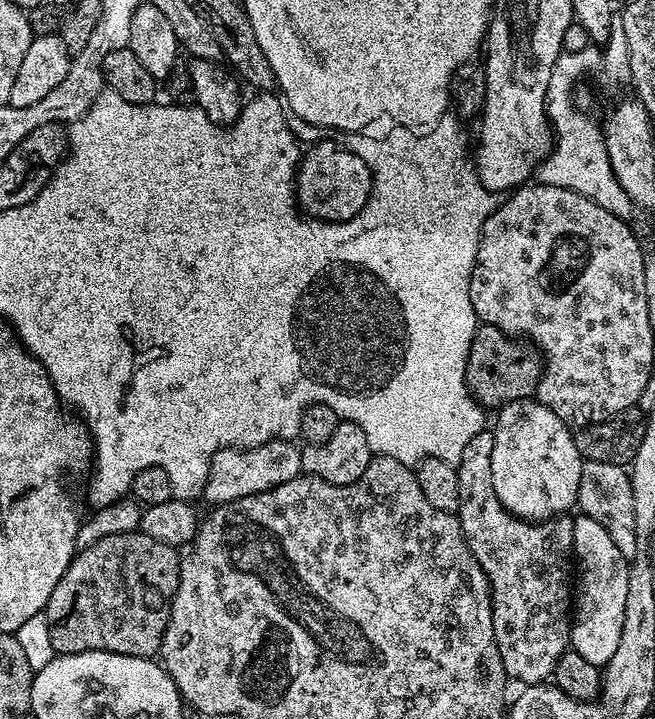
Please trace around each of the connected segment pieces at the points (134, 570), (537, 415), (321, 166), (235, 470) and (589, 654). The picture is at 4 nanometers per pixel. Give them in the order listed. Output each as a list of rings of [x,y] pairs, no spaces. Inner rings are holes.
[[[144,531],[112,533],[98,542],[81,547],[66,574],[54,586],[43,615],[50,626],[53,653],[61,656],[79,652],[113,652],[123,656],[155,657],[162,646],[172,609],[172,599],[180,581],[181,553]]]
[[[535,398],[505,404],[495,416],[490,474],[494,482],[494,494],[498,494],[498,502],[502,502],[504,509],[513,512],[519,520],[529,522],[547,522],[554,516],[565,515],[569,511],[568,507],[576,504],[578,482],[582,478],[582,466],[585,462],[576,445],[573,429],[563,424],[554,410]]]
[[[325,138],[309,147],[296,169],[296,203],[301,213],[313,220],[343,222],[361,215],[372,193],[372,172],[356,152]]]
[[[271,440],[253,448],[220,448],[212,455],[202,496],[212,506],[234,502],[298,478],[301,466],[300,448],[291,440]]]
[[[577,515],[572,521],[572,529],[572,554],[578,569],[578,587],[574,592],[570,648],[571,651],[582,654],[586,662],[603,669],[610,658],[614,658],[614,650],[618,650],[620,627],[626,618],[628,564],[622,562],[614,538],[610,538],[610,533],[599,522],[594,522],[594,518]]]

